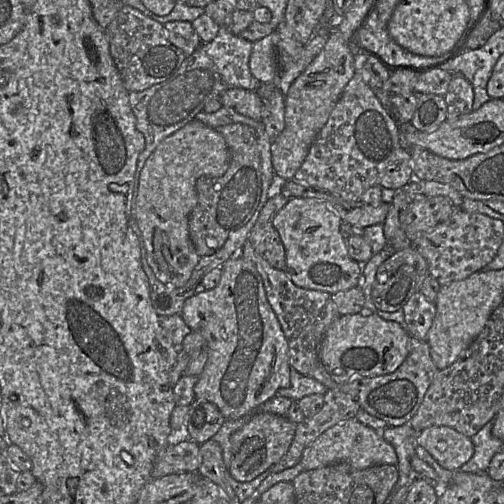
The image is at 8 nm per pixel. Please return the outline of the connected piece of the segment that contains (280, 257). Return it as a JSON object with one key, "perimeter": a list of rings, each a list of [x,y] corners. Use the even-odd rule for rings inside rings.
{"perimeter":[[[281,192],[268,198],[248,236],[248,241],[254,250],[272,267],[283,271],[286,268],[285,248],[273,226],[273,219],[288,200],[289,197]]]}

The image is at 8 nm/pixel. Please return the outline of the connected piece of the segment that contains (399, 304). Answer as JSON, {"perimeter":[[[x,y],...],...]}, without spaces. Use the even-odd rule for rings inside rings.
{"perimeter":[[[413,245],[396,251],[378,267],[372,290],[374,305],[385,312],[402,309],[429,274],[426,259]]]}

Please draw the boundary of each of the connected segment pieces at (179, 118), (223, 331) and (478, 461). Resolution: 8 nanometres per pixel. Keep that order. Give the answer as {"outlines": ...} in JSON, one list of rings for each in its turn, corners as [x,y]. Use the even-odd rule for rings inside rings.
{"outlines":[[[[220,26],[217,36],[201,44],[191,55],[186,56],[179,69],[165,81],[146,90],[129,92],[129,102],[136,117],[136,128],[145,138],[145,147],[139,154],[134,174],[134,196],[136,197],[140,173],[146,160],[156,147],[204,110],[211,99],[220,97],[230,88],[255,91],[256,81],[249,67],[253,43],[233,34],[226,26]]],[[[233,253],[222,265],[218,285],[187,298],[181,315],[192,330],[203,335],[208,346],[207,363],[194,387],[195,400],[214,403],[225,419],[233,420],[252,414],[260,405],[276,396],[279,389],[290,385],[287,339],[267,300],[263,281],[252,261],[239,253]]],[[[490,420],[471,437],[474,454],[460,467],[460,471],[472,473],[487,471],[494,455],[503,449],[503,442],[492,434],[493,422]]]]}

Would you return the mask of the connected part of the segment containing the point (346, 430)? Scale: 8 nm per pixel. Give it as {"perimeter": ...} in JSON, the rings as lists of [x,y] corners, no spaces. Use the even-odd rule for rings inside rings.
{"perimeter":[[[350,418],[328,428],[317,437],[304,449],[300,461],[303,470],[313,470],[337,462],[348,463],[355,469],[365,469],[380,464],[397,467],[398,457],[394,447],[380,433],[356,418]]]}

